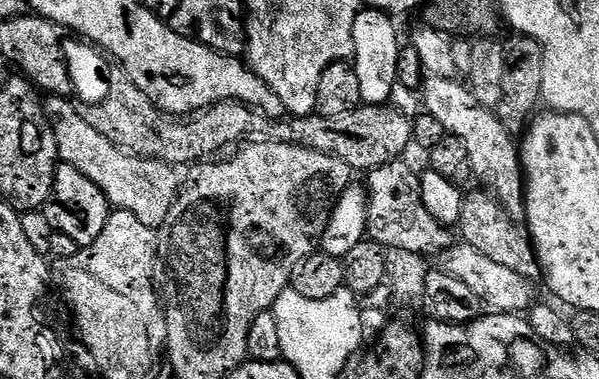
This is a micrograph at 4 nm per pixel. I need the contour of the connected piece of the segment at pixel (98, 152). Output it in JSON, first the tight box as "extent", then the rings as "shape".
{"extent":[44,97,179,229],"shape":[[[49,97],[44,100],[45,114],[53,124],[57,154],[60,162],[75,165],[83,177],[91,177],[107,197],[107,201],[118,211],[130,211],[143,221],[143,225],[157,229],[168,220],[179,190],[179,175],[168,163],[157,159],[145,159],[141,155],[131,155],[122,147],[117,147],[99,129],[91,129],[83,121],[80,110],[69,104],[65,97]]]}

